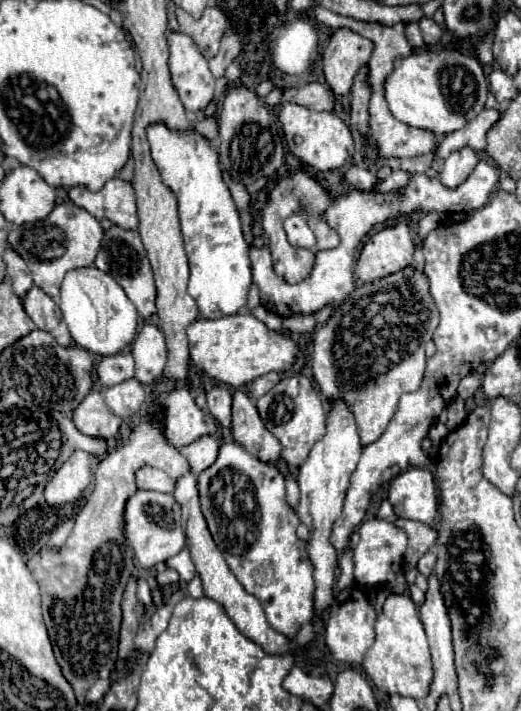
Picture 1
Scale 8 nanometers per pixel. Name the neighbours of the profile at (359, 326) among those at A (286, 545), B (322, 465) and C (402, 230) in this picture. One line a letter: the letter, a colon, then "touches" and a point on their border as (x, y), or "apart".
A: apart
B: touches (353, 414)
C: touches (384, 276)

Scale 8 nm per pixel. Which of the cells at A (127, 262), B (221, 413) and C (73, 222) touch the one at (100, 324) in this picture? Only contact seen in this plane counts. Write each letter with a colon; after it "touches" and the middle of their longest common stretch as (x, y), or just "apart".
A: touches (122, 289)
B: apart
C: touches (67, 273)

